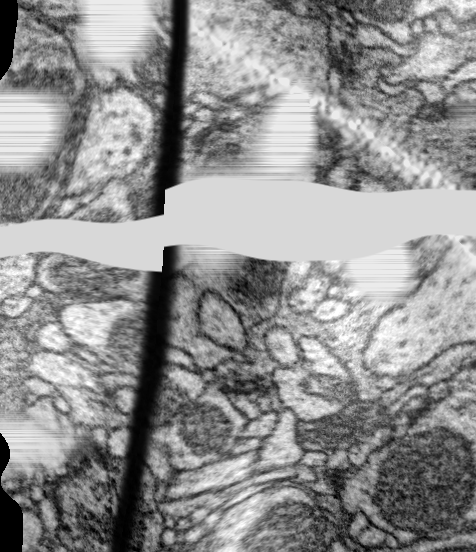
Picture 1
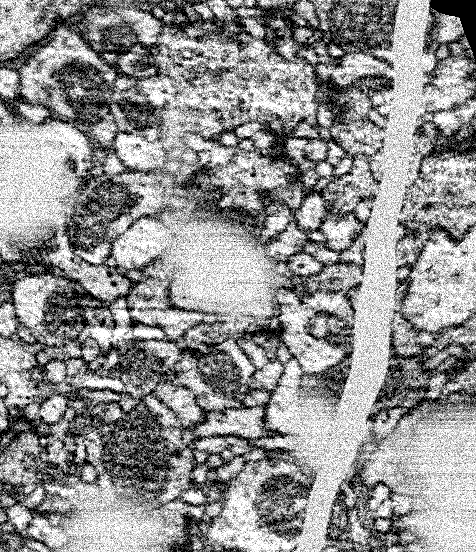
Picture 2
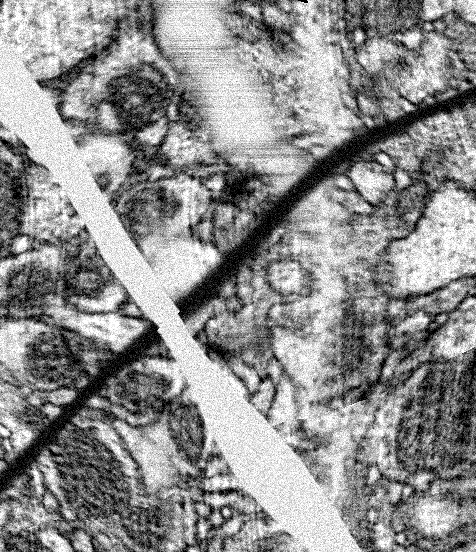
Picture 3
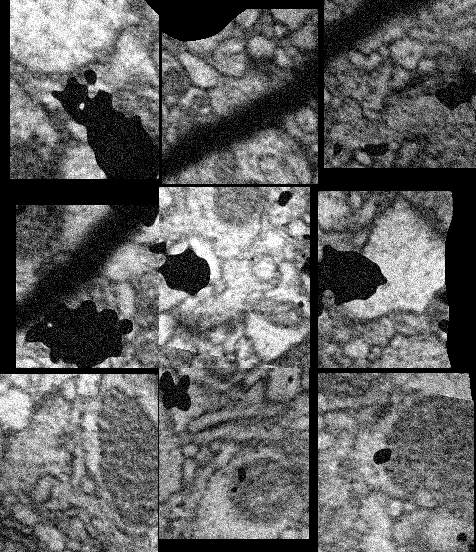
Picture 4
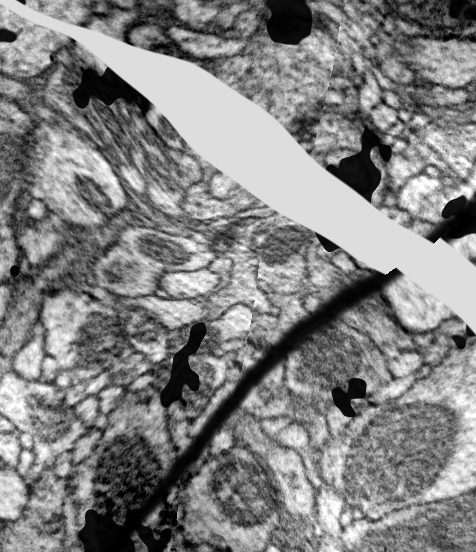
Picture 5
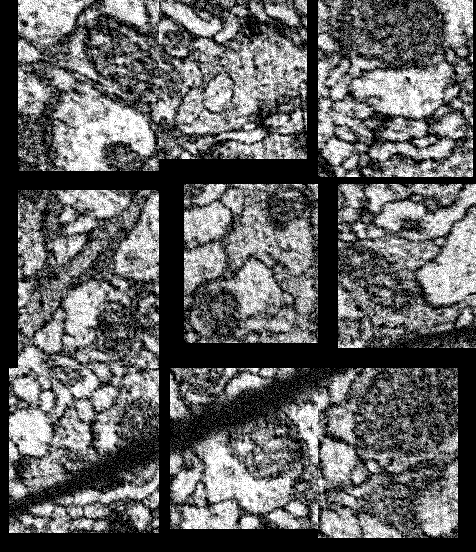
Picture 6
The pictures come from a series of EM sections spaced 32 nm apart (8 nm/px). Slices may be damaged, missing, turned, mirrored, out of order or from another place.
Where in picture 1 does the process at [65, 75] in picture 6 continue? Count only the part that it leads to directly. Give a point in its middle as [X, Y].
[104, 78]

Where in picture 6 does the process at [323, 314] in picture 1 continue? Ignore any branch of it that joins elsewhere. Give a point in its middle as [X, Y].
[342, 232]

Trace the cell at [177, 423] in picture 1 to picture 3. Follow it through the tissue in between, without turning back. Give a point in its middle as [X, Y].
[188, 432]

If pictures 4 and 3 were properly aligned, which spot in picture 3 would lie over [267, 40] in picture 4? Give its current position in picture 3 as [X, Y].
[285, 13]

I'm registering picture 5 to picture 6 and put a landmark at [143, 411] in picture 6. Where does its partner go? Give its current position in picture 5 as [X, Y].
[125, 443]

